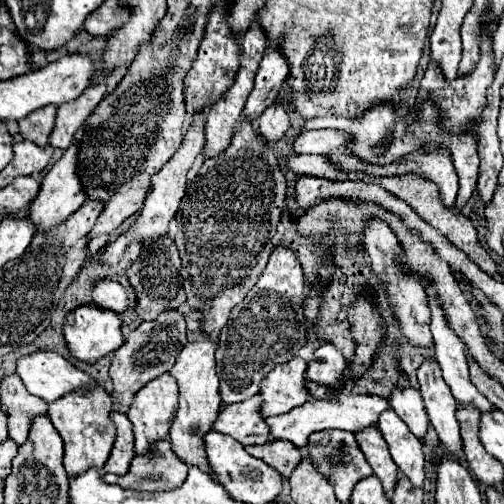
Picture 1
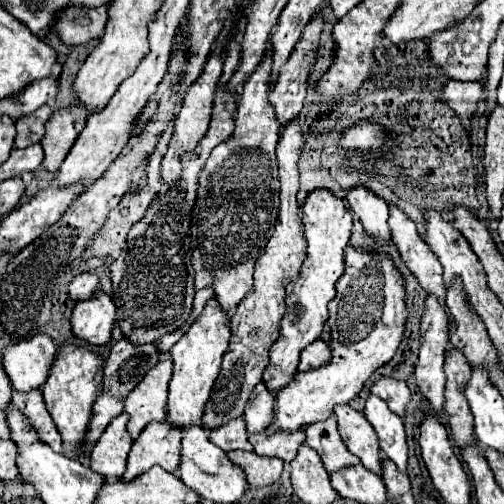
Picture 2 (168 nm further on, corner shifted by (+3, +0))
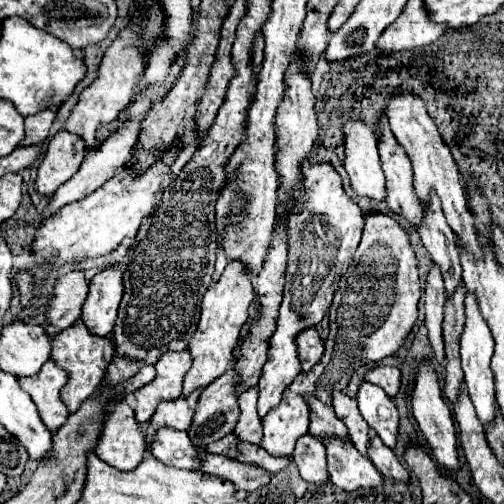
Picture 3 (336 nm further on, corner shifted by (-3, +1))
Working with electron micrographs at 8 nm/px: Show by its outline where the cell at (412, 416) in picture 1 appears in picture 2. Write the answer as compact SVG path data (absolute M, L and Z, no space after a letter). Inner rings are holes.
M386 376L386 378L376 380L376 382L372 384L370 392L376 394L376 396L380 396L380 398L388 404L388 408L390 408L392 412L396 412L400 418L404 416L406 404L410 402L410 388L408 388L406 382Z

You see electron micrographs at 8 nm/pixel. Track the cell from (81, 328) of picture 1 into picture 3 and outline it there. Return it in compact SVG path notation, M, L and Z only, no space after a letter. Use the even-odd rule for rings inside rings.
M110 267L90 281L88 299L82 307L82 321L96 337L106 337L116 325L118 305L124 293L122 273L124 267Z

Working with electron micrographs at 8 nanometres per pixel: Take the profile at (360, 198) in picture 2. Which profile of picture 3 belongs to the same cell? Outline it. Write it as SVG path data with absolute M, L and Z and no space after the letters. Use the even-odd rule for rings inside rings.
M348 121L346 133L346 159L344 167L350 177L352 189L358 197L368 197L376 203L386 197L386 181L378 157L378 139L372 129L362 121Z

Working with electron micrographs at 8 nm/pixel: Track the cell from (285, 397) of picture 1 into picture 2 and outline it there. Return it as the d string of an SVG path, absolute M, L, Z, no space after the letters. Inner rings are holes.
M314 188L302 206L306 260L302 262L300 274L286 284L286 314L282 316L280 336L270 348L270 364L262 376L262 382L250 394L244 410L244 422L248 434L258 434L266 428L266 422L274 418L274 394L282 390L296 374L300 352L320 338L322 326L328 320L328 302L334 298L336 282L344 274L344 248L352 234L352 214L344 202L328 188Z

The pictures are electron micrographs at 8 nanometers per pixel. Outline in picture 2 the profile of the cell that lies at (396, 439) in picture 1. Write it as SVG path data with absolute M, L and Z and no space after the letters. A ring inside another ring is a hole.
M370 394L364 404L364 416L372 424L372 428L378 434L380 450L398 466L398 470L406 472L408 464L408 446L406 446L406 434L400 416L396 416L388 404Z

